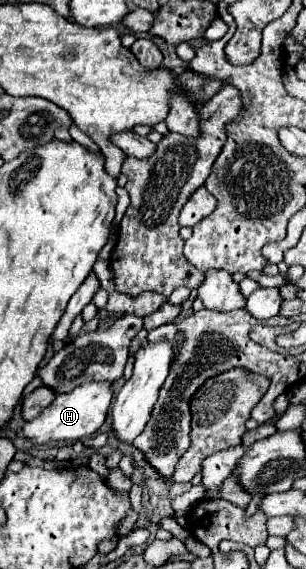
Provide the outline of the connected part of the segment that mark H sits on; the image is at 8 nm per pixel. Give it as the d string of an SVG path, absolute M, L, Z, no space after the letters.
M84 382L84 384L76 386L72 392L58 394L56 400L36 420L26 422L24 436L28 440L32 440L34 444L82 440L82 438L94 434L104 424L112 398L114 398L112 382Z

